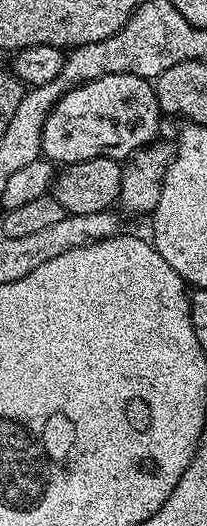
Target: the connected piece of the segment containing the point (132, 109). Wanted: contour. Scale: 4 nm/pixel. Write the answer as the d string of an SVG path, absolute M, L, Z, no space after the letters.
M107 75L106 77L98 77L89 83L83 83L77 87L72 87L66 92L59 101L54 105L54 109L50 109L50 113L46 117L46 123L40 134L40 150L43 158L51 159L53 164L67 165L77 163L78 161L90 161L94 157L106 157L117 161L127 160L129 155L133 155L135 151L141 147L147 147L149 143L157 138L156 135L160 131L160 119L162 120L162 112L158 101L156 100L156 88L151 82L137 75Z

